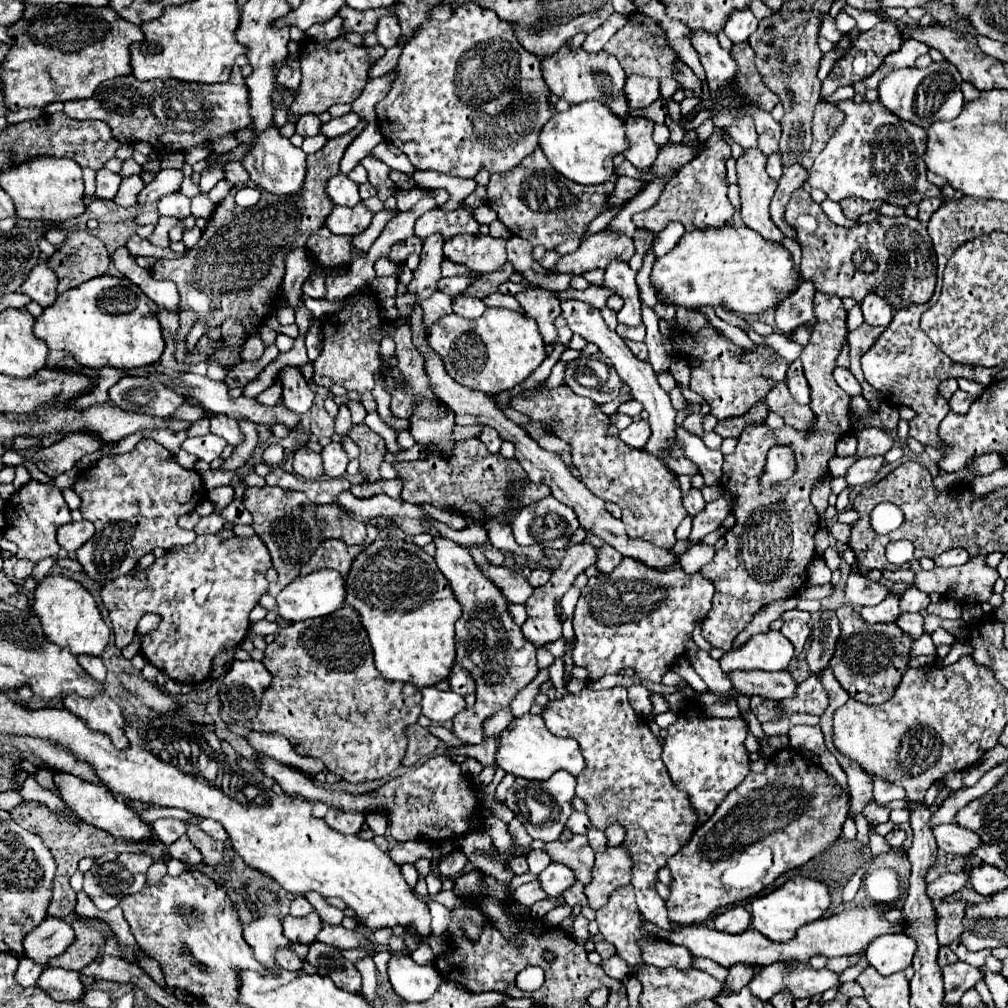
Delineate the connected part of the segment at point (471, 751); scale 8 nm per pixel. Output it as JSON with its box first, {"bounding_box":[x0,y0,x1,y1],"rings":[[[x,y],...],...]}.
{"bounding_box":[449,736,498,766],"rings":[[[498,736],[492,738],[492,740],[484,740],[476,746],[461,746],[459,748],[450,749],[449,756],[465,755],[468,758],[474,758],[478,760],[482,766],[494,766],[494,750],[496,750],[496,744],[498,742]]]}

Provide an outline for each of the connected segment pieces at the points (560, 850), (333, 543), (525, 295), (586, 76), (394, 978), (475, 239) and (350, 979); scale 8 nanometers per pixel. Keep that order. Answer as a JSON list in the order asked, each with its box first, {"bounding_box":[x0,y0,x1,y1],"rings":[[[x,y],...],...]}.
[{"bounding_box":[544,836,594,884],"rings":[[[572,836],[566,842],[562,840],[546,842],[544,850],[554,862],[560,862],[572,868],[576,880],[580,880],[582,884],[590,882],[590,870],[594,866],[594,852],[588,846],[586,836]]]},{"bounding_box":[302,538,366,576],"rings":[[[328,538],[322,540],[320,546],[316,548],[314,556],[302,566],[302,576],[320,570],[320,568],[332,568],[338,570],[342,576],[346,576],[350,572],[350,566],[354,562],[354,558],[364,550],[366,546],[348,546],[336,538]]]},{"bounding_box":[516,290,560,348],"rings":[[[526,290],[516,294],[516,300],[520,302],[524,316],[536,320],[540,334],[544,338],[544,344],[552,348],[558,338],[558,330],[554,326],[554,320],[560,316],[560,300],[550,290]]]},{"bounding_box":[542,44,628,118],"rings":[[[564,44],[556,54],[550,54],[550,58],[544,58],[542,62],[544,62],[544,66],[542,66],[544,82],[548,84],[552,94],[560,96],[568,104],[598,100],[598,102],[610,106],[614,114],[618,114],[622,118],[628,116],[628,102],[624,98],[626,74],[612,54],[606,54],[606,52],[590,54],[582,48],[570,48],[568,44]]]},{"bounding_box":[388,954,442,1002],"rings":[[[392,954],[388,960],[388,976],[396,994],[406,1002],[424,1002],[432,998],[442,982],[432,964],[420,966],[406,954]]]},{"bounding_box":[444,234,506,274],"rings":[[[484,234],[454,236],[444,244],[446,260],[462,264],[476,274],[494,272],[506,262],[506,240]]]},{"bounding_box":[306,942,362,994],"rings":[[[312,942],[306,954],[306,962],[312,964],[318,974],[328,976],[340,990],[354,994],[360,992],[362,976],[354,968],[354,964],[342,956],[342,950],[326,946],[322,942]]]}]

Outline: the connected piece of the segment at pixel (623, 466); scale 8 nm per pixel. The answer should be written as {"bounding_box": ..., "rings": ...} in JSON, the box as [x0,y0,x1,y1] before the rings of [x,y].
{"bounding_box":[510,382,688,548],"rings":[[[538,382],[534,388],[512,396],[510,408],[526,414],[534,422],[550,424],[554,434],[568,442],[572,466],[580,472],[580,480],[594,496],[604,502],[616,502],[622,508],[622,522],[630,538],[640,538],[660,548],[674,546],[674,532],[688,516],[682,506],[682,492],[676,474],[662,466],[658,458],[646,454],[646,450],[626,446],[620,438],[610,436],[610,418],[594,400],[574,394],[566,384],[554,390],[544,390],[544,382]]]}

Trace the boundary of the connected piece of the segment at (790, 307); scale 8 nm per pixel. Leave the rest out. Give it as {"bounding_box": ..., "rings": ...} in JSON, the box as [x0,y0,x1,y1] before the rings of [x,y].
{"bounding_box":[776,282,814,332],"rings":[[[802,282],[800,288],[776,308],[776,326],[780,332],[790,332],[814,318],[814,286]]]}

